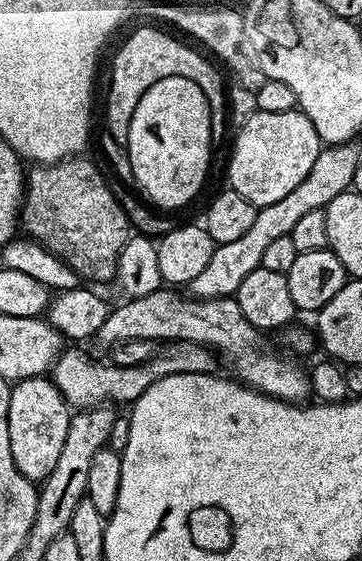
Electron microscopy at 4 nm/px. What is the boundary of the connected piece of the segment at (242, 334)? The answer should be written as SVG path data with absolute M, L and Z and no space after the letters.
M162 286L158 290L154 290L154 294L146 294L142 298L125 299L123 301L125 304L120 304L117 308L115 305L109 311L106 322L102 322L102 326L96 332L95 343L98 342L102 347L112 350L131 340L151 340L153 342L189 340L190 342L198 342L204 344L207 348L211 348L213 352L221 357L228 356L233 370L236 371L233 372L235 379L242 384L248 385L249 388L257 388L267 396L287 400L289 404L304 404L312 396L312 377L309 369L307 367L303 368L300 364L295 364L295 362L300 363L295 359L292 359L293 361L287 360L286 357L279 356L274 349L268 348L267 342L264 341L265 333L247 320L246 314L242 314L242 306L238 306L235 298L223 296L222 298L197 300L191 294L183 296L180 292L183 291Z

